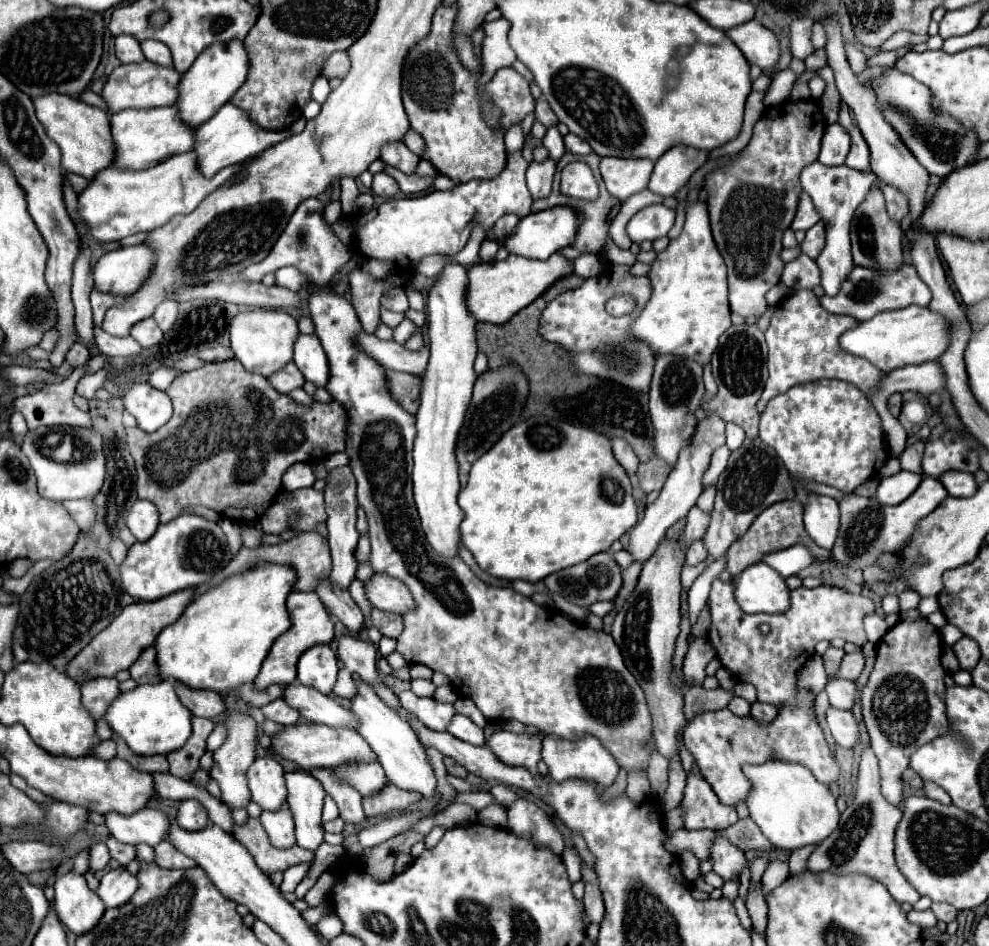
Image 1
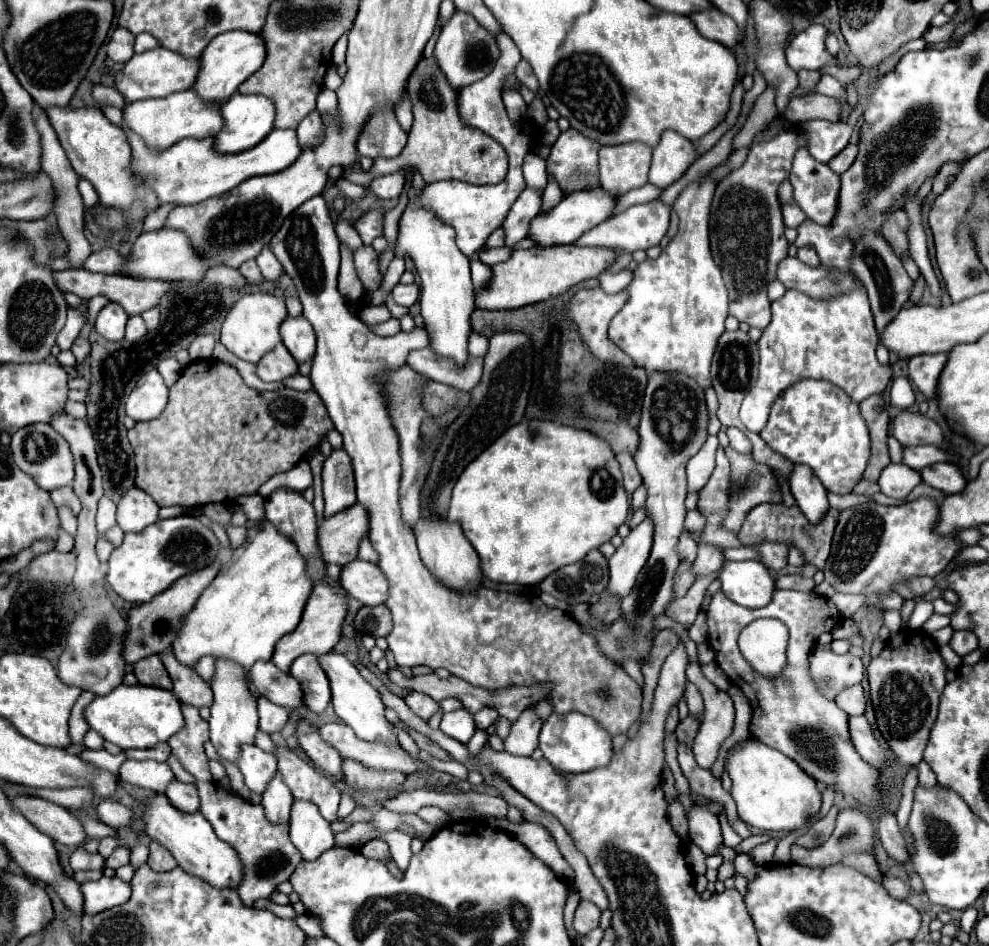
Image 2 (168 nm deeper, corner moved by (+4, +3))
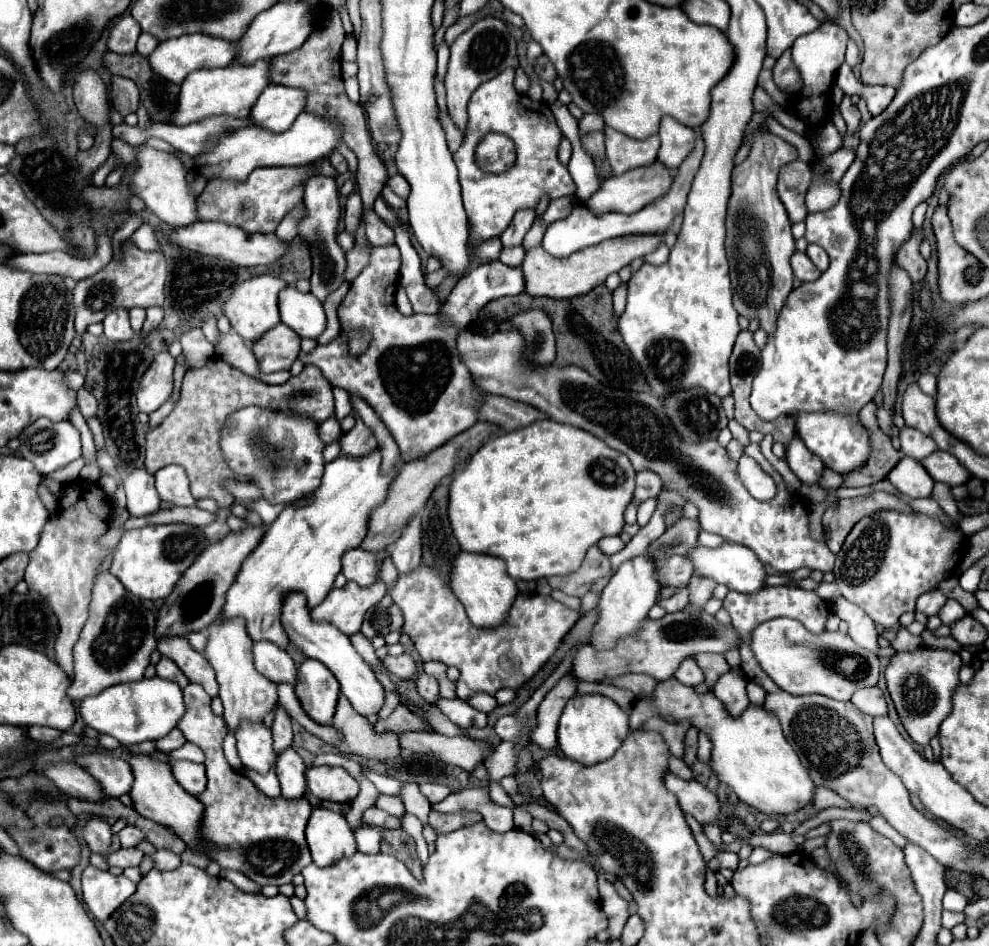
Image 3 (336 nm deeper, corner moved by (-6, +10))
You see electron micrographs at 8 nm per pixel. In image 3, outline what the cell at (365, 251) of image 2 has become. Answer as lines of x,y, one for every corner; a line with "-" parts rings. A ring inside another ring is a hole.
369,211
365,215
365,229
367,229
367,241
373,247
385,247
385,245
393,245
395,243
395,233
391,227
387,227
375,211

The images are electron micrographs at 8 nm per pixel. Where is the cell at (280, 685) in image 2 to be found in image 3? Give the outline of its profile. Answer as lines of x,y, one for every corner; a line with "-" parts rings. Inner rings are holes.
269,641
255,643
253,659
255,659
255,669
273,683
289,683
289,685
297,683
297,667
293,659
289,657
287,651
279,649
275,643

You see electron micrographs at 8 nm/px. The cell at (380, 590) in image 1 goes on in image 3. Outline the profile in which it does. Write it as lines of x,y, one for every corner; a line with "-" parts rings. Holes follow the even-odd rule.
361,547
347,551
343,555
343,575
349,581
355,581
359,587
373,585
373,581
379,579
377,555

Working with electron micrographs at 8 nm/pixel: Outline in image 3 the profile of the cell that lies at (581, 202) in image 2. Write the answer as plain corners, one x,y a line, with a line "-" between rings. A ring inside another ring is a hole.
655,161
647,167
637,167
637,169
631,169
619,177
615,175
609,175
607,179
601,181
601,187
583,203
591,213
595,215
603,215
603,213
609,213
609,211
617,211
617,213
635,213
639,209
643,209
647,203
651,203
655,197
661,197
667,193
673,177
675,177
677,171
671,171
667,169
663,163

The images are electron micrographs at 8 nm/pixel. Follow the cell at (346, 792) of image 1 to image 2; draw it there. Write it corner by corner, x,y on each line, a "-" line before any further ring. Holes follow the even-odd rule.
297,720
297,740
303,746
303,750
307,752
307,756
315,762
315,766
319,770
323,770
325,774
341,780
341,756
339,752
327,744
321,736
319,736
319,728
311,726
303,720

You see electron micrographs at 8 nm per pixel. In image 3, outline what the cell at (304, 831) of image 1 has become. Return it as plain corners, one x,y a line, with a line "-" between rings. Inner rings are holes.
313,807
305,835
313,863
319,867
327,867
357,851
355,837
347,819
327,807

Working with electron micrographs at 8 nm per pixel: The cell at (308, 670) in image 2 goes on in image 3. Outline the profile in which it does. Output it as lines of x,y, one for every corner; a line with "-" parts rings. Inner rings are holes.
305,659
301,663
295,693
303,709
315,721
331,723
337,707
339,683
335,681
335,675
325,665
321,665
321,661

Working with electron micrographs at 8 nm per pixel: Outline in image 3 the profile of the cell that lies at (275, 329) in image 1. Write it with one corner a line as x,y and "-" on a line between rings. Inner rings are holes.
259,275
259,277
247,279
245,283
241,283
233,291
233,295
223,303
223,313
231,321
231,327
235,329
235,333
241,335
247,343
255,343
259,337
263,337
263,333
267,333
269,329
279,325
281,323
279,293
285,287
287,287
287,283
273,275

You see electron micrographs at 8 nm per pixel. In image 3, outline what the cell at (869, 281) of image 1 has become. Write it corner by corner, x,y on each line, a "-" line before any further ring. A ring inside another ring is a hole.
799,251
793,253
791,267
793,267
793,273
799,281
815,281
821,275
817,271
817,267
811,263
811,259
805,253
799,253

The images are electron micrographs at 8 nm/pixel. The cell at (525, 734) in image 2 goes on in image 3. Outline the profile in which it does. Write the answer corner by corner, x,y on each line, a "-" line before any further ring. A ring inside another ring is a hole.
571,677
559,679
559,683
545,695
537,709
535,727
529,733
529,741
541,749
553,749
557,745
557,721
569,697
575,695
577,683

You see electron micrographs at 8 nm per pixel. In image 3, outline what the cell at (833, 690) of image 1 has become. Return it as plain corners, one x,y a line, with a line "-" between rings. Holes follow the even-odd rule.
867,687
867,689
855,691
851,697
851,703
857,705
867,715
873,715
873,717
887,715
887,703
879,687

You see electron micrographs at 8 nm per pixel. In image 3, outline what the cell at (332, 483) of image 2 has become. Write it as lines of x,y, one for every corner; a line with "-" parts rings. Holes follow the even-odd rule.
355,419
355,427
341,437
341,453
349,457
365,457
369,455
377,445
371,431
361,423
361,419

